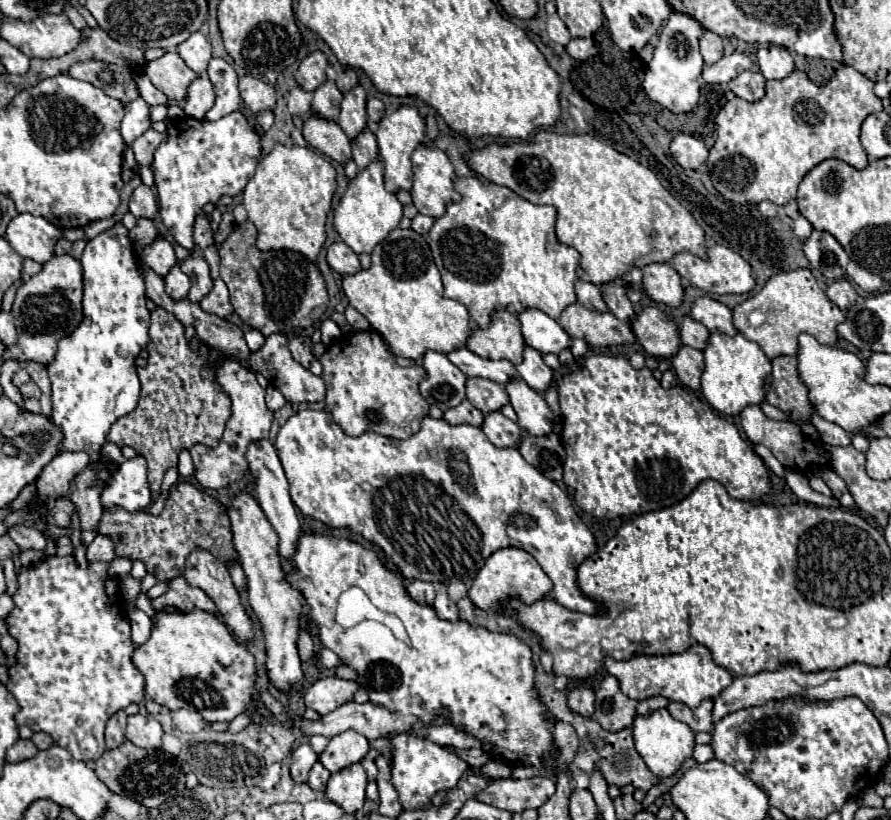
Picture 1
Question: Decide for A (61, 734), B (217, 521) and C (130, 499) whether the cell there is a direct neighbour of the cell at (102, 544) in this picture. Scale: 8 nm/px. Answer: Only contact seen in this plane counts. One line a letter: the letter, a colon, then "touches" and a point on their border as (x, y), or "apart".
A: touches (99, 561)
B: touches (111, 538)
C: apart

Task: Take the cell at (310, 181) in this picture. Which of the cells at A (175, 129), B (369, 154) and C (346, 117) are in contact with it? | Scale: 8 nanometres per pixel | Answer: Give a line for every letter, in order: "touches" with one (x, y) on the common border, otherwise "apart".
A: touches (251, 177)
B: apart
C: apart

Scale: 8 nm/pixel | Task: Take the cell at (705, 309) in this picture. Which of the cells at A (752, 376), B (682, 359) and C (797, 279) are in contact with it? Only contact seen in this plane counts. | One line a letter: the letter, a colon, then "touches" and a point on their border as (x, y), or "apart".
A: touches (724, 333)
B: apart
C: touches (732, 321)

